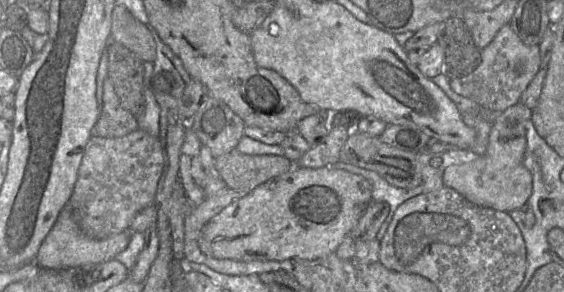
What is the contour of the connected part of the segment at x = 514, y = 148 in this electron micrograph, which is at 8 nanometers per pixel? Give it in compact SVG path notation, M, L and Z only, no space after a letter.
M518 102L497 114L489 133L485 153L477 159L447 167L443 184L458 192L470 203L501 212L519 210L532 193L532 175L523 164L526 149L525 124L531 119L532 110Z

